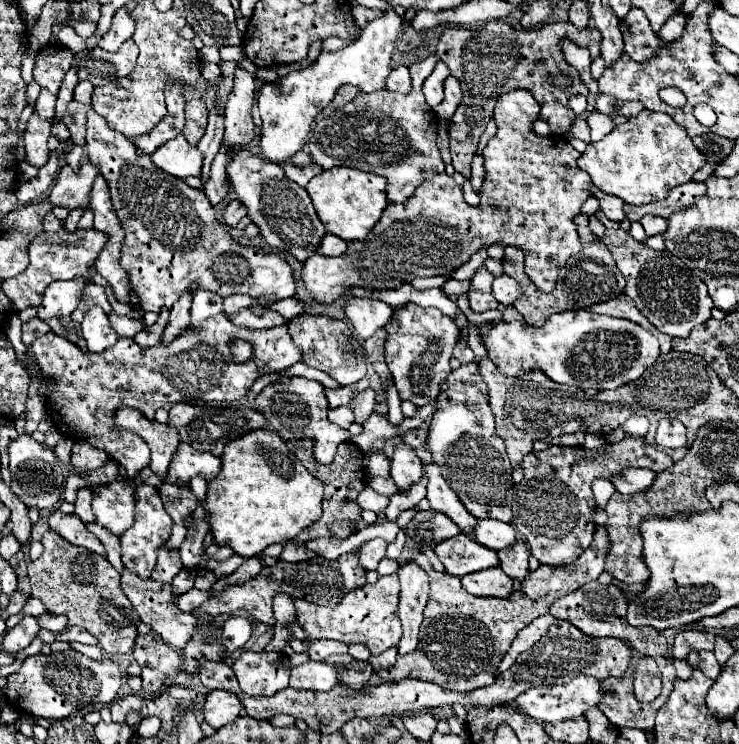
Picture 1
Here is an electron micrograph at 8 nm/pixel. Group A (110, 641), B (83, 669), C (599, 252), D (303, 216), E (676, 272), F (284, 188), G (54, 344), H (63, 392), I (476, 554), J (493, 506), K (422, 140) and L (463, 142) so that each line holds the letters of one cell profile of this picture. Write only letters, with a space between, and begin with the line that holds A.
A
B
C
D F
E
G H
I
J
K
L

